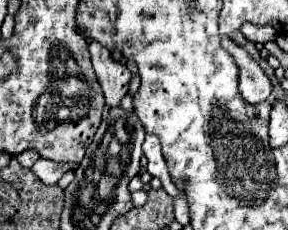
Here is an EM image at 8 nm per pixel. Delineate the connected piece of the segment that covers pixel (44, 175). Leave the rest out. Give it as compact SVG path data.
M40 158L33 167L31 171L43 181L46 185L54 185L60 179L61 175L69 170L75 170L78 167L78 164L75 163L66 163L61 165L53 160Z

